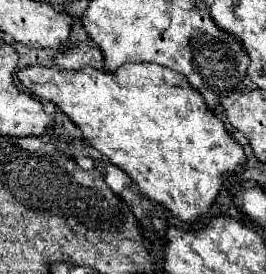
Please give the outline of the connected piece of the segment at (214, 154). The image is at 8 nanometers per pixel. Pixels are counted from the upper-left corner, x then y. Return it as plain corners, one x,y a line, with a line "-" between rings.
128,63
120,71
108,73
102,69
82,67
76,71
62,71
54,67
28,65
16,71
18,81
38,99
52,101
64,115
82,131
84,139
100,151
108,161
120,167
136,185
138,191
168,207
180,221
196,221
208,213
216,195
222,189
222,173
236,171
246,163
242,147
228,135
224,123
208,111
202,95
190,87
184,75
178,71
154,65
154,63

